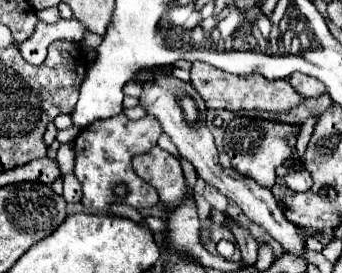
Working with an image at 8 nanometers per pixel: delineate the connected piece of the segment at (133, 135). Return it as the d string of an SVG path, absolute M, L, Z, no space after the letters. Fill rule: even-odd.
M116 115L110 119L94 121L92 125L84 127L78 137L74 139L74 151L76 151L76 169L74 175L78 177L82 185L82 205L90 211L100 211L106 213L110 205L130 205L134 209L148 209L154 207L160 197L158 191L146 183L142 177L136 175L132 167L132 159L136 155L148 153L156 145L158 137L162 133L162 127L154 117L146 115L138 121L130 121L126 115ZM116 183L126 183L128 185L128 195L126 199L118 199L112 193L112 187Z

